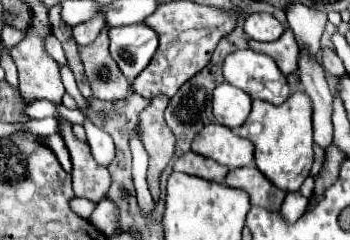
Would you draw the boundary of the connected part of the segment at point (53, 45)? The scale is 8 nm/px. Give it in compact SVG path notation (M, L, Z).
M50 35L45 39L45 47L49 53L49 55L55 59L60 65L68 66L67 59L65 58L63 47L55 36Z

